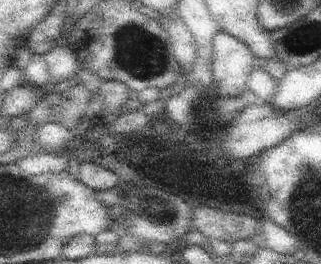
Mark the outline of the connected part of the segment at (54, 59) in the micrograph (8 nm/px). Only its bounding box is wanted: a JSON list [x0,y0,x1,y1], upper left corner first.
[43,43,80,85]

